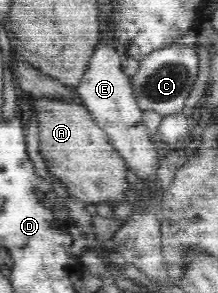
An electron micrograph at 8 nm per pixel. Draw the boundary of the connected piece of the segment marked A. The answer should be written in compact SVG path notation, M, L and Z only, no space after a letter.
M26 96L24 107L35 106L39 117L39 145L45 167L60 177L67 191L80 202L99 207L116 203L125 204L122 199L130 193L130 183L126 179L130 169L128 162L120 156L106 132L97 124L89 109L82 104L54 99L34 99Z

